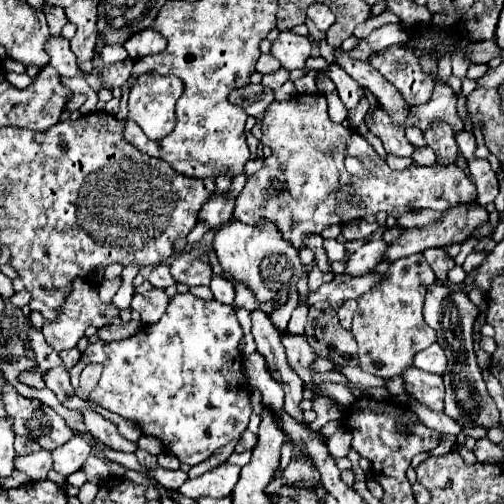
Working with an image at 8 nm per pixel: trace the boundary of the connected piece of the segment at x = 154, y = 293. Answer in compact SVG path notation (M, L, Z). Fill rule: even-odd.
M151 289L147 293L135 293L135 297L131 301L131 309L141 313L143 325L157 323L161 319L161 315L165 313L167 305L169 305L169 297L165 295L163 289Z

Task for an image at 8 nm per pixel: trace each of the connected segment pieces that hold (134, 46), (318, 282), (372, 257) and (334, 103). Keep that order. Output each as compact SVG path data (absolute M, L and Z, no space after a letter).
M145 29L145 31L133 35L123 47L127 49L131 59L139 59L145 55L155 55L155 53L165 51L165 45L167 45L165 39L161 39L161 35L157 31Z
M317 265L315 267L311 267L311 271L309 271L309 289L319 289L323 283L327 283L329 279L333 279L333 275L331 273L323 273Z
M369 241L365 243L359 251L355 251L349 261L345 263L347 269L345 269L345 275L353 277L353 275L365 275L369 273L377 263L383 261L383 253L387 249L387 243L385 241Z
M336 91L324 94L327 103L329 104L329 117L335 123L342 123L346 120L347 109L343 105L342 101Z

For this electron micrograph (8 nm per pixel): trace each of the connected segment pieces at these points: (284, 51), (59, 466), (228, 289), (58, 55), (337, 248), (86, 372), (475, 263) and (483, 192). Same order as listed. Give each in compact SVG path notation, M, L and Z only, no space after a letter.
M283 31L271 45L271 55L277 57L281 67L285 67L287 71L305 69L309 51L311 51L311 41L307 37L295 35L293 31Z
M73 435L73 439L69 439L69 443L63 443L61 447L51 451L53 469L67 477L81 469L81 465L89 457L89 453L91 453L89 443L81 435Z
M213 275L213 281L211 281L209 287L211 287L213 297L215 297L217 301L221 301L221 303L229 303L229 305L233 303L233 299L235 299L235 291L233 291L233 283L231 283L231 281Z
M49 37L49 43L45 45L45 51L49 51L49 65L53 65L61 75L73 77L73 75L85 75L77 67L77 59L73 51L69 49L69 41L65 37Z
M327 239L325 241L325 253L329 255L329 261L347 261L345 247L337 239Z
M88 364L82 371L79 378L79 385L81 390L89 394L95 387L101 377L103 366L99 364Z
M479 251L479 253L471 253L471 255L465 259L465 263L463 263L463 271L465 271L467 277L469 277L469 273L471 273L475 267L479 267L479 265L483 263L483 257L485 257L485 253Z
M473 158L468 162L468 167L477 187L477 201L485 207L492 203L499 193L496 173L486 159Z

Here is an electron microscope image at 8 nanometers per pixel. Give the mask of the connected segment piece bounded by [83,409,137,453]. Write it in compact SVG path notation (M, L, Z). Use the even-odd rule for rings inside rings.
M87 409L87 411L83 411L83 419L85 419L85 425L87 425L87 431L91 435L95 435L107 447L117 449L117 451L127 451L127 453L133 453L137 449L137 443L131 443L125 437L121 437L117 427L109 419L101 417L99 413Z

